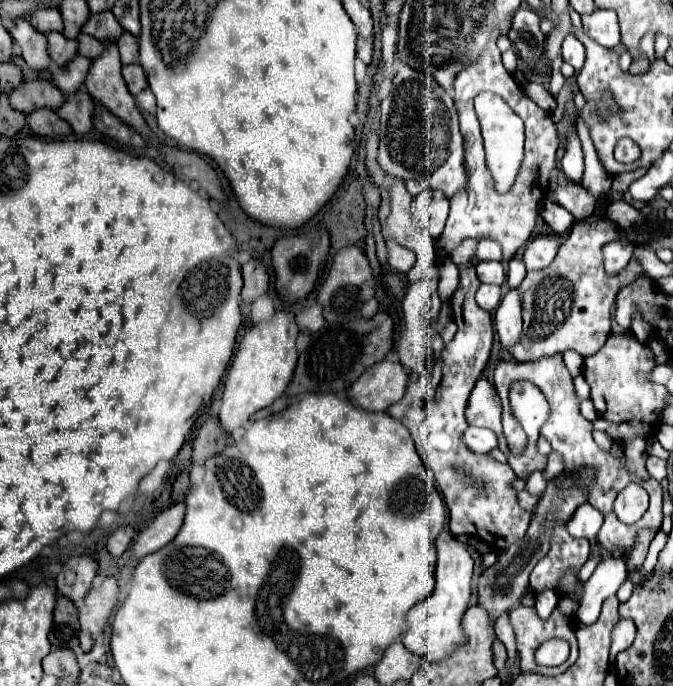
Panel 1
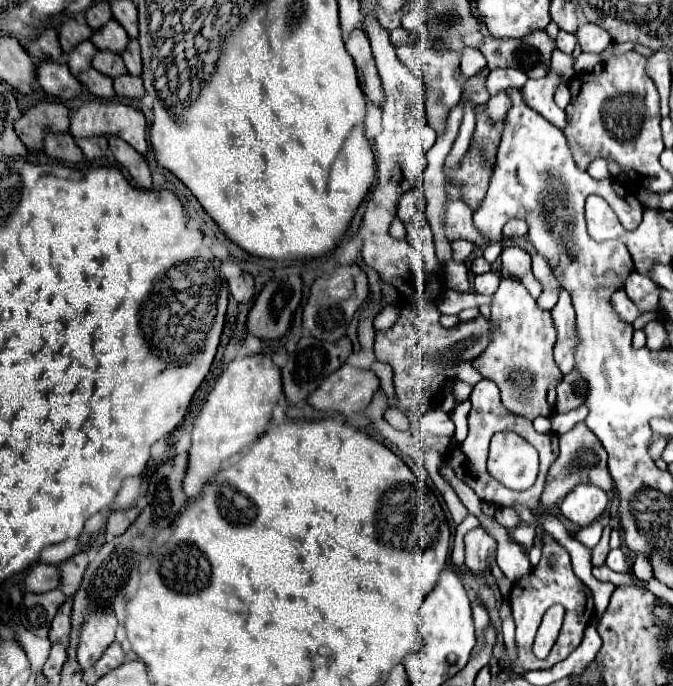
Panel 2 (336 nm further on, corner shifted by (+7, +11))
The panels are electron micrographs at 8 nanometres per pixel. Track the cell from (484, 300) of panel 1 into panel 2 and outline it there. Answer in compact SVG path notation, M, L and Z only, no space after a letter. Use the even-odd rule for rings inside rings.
M487 272L487 274L475 276L473 286L475 286L477 294L489 294L491 296L499 288L499 282L501 282L501 276L497 272Z

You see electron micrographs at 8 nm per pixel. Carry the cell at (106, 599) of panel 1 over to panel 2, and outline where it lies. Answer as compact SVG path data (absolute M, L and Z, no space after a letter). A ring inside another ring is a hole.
M113 610L101 614L93 612L87 616L81 628L81 638L77 648L77 660L83 670L89 670L103 656L103 652L115 640L115 630L117 630L117 618Z

